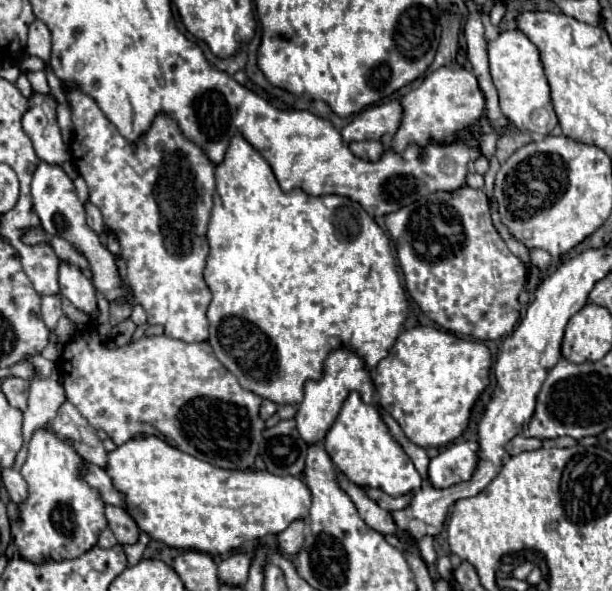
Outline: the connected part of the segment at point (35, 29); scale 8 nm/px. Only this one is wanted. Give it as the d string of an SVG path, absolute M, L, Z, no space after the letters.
M34 20L32 26L30 26L30 34L28 34L28 52L32 56L38 56L42 58L46 64L48 64L48 58L50 58L50 30L44 22L40 20Z

